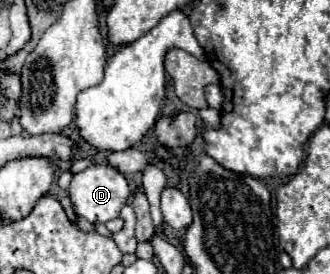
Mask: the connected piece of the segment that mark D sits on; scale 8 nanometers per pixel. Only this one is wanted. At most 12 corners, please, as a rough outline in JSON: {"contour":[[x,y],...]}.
{"contour":[[107,163],[75,173],[75,213],[91,223],[119,217],[131,189]]}

